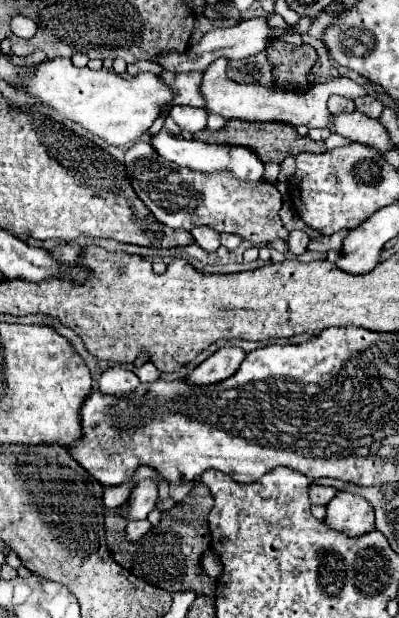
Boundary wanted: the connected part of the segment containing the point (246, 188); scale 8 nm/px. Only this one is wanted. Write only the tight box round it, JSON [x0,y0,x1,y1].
[126,140,288,246]

